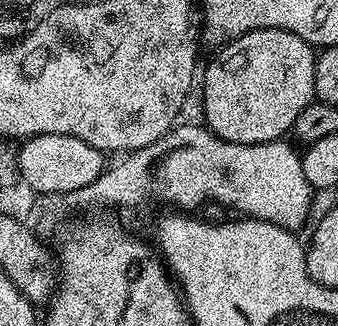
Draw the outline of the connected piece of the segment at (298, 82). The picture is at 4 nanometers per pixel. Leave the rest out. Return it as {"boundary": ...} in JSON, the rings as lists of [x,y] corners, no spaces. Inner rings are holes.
{"boundary":[[[257,28],[254,32],[243,34],[237,40],[231,40],[228,44],[220,49],[221,52],[209,65],[204,65],[203,76],[205,72],[205,85],[201,88],[201,108],[205,111],[204,127],[215,133],[219,139],[226,140],[229,144],[263,144],[272,145],[272,140],[280,138],[284,132],[288,133],[293,127],[295,118],[299,118],[299,114],[303,114],[303,110],[307,105],[314,103],[315,97],[315,66],[317,65],[317,56],[315,55],[314,45],[308,44],[303,38],[299,38],[295,34],[291,34],[287,30],[279,30],[278,28]]]}

